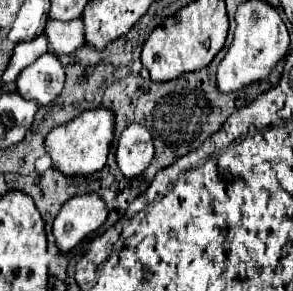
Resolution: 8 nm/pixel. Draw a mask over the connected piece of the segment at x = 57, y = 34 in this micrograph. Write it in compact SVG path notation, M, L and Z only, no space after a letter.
M81 18L69 22L47 20L43 34L49 40L49 48L53 50L53 54L73 54L77 48L85 46Z

